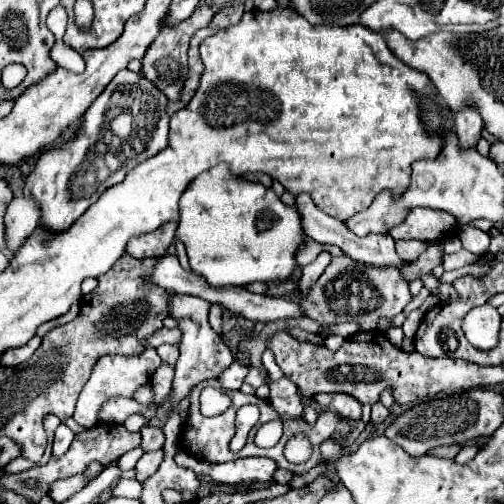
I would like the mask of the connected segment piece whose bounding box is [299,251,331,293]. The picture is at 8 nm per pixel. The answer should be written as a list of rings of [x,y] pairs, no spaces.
[[[322,251],[312,263],[303,267],[301,281],[299,281],[299,291],[307,293],[309,285],[313,285],[319,279],[319,275],[324,272],[329,263],[331,263],[331,254],[327,251]]]

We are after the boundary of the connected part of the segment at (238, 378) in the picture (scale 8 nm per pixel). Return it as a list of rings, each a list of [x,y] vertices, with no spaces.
[[[235,361],[227,371],[221,373],[219,381],[221,381],[221,385],[223,385],[225,389],[239,389],[241,383],[243,383],[243,379],[245,379],[245,375],[247,375],[247,371],[249,371],[247,367],[243,367],[243,365],[239,365],[239,363]]]

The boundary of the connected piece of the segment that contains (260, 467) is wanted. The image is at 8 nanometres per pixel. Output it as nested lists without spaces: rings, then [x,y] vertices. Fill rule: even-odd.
[[[183,451],[175,455],[175,463],[193,469],[197,475],[207,475],[217,483],[225,485],[237,485],[237,483],[249,483],[249,481],[271,481],[277,465],[271,459],[261,457],[249,457],[249,459],[237,459],[231,463],[205,463],[199,461]]]

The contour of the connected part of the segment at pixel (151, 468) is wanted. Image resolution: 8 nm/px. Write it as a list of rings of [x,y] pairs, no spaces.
[[[163,449],[153,451],[153,453],[143,453],[143,457],[137,461],[137,481],[143,483],[147,477],[151,477],[151,473],[159,469],[163,457],[165,457]]]

